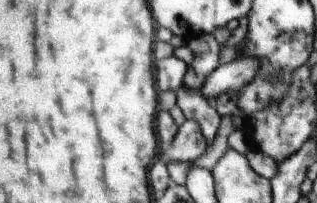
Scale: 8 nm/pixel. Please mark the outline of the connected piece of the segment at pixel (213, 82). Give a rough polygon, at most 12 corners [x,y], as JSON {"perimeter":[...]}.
{"perimeter":[[240,56],[214,67],[200,91],[214,100],[253,80],[255,59]]}

